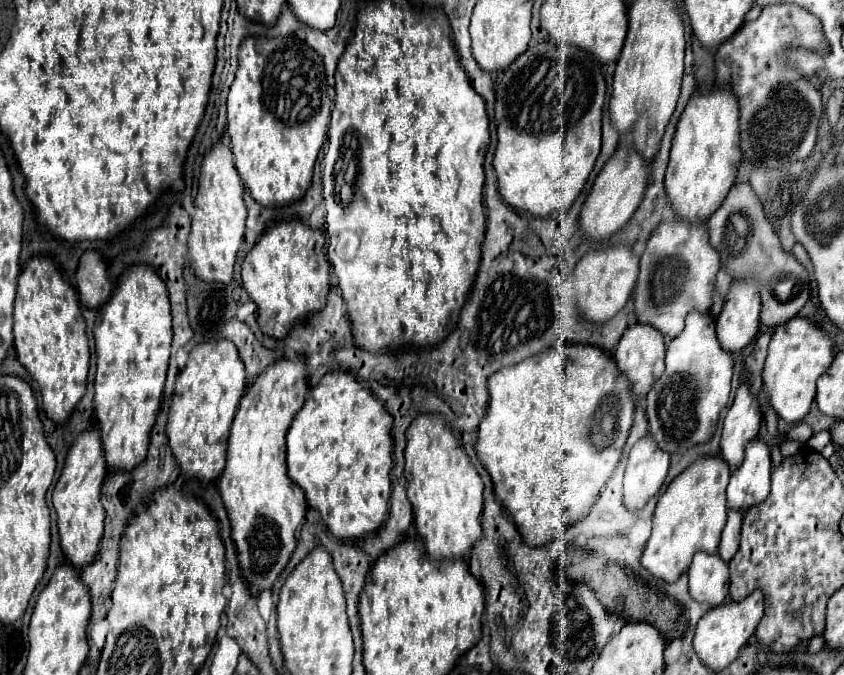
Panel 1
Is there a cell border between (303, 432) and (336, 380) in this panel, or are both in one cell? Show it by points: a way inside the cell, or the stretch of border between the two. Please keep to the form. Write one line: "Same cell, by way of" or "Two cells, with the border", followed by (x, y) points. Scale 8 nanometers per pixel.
Same cell, by way of (323, 410)

